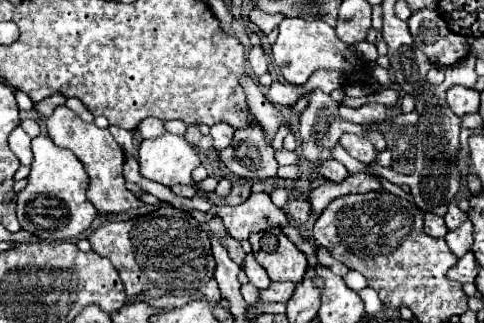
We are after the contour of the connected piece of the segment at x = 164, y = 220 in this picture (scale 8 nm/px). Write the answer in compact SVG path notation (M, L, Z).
M161 205L157 211L131 221L107 223L89 237L89 243L95 253L109 259L119 271L129 297L149 295L157 299L163 295L191 295L215 273L207 231L189 213L171 205Z

